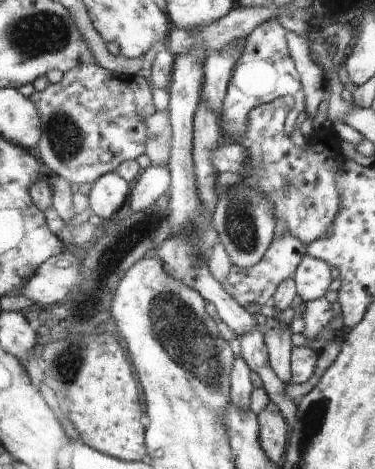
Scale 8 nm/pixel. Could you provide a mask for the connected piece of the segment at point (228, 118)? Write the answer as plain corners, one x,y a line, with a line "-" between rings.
267,20
246,37
243,54
237,58
237,62
233,66
231,80
229,80
220,113
222,141
239,143
241,138
245,138
247,120
249,120
251,110
254,110
258,105
285,96
291,96
294,101
293,108
291,108
284,124
285,132
290,134
294,130
297,117
303,110
303,90
299,84
299,74
297,74
293,60
289,55
286,34
287,30
277,20

